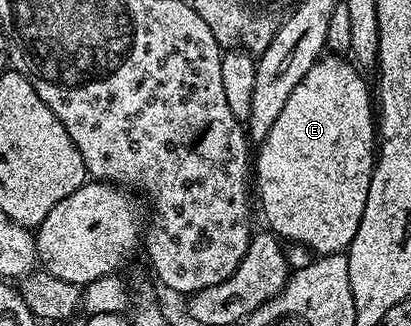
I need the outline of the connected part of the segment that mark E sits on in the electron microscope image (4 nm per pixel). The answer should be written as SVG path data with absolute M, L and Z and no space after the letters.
M320 57L313 69L301 77L301 85L289 93L285 109L273 121L273 129L269 129L265 141L258 146L253 161L257 203L263 206L266 226L280 240L300 243L315 251L311 253L316 256L346 252L357 233L357 225L361 225L361 213L365 213L365 201L369 197L377 154L377 115L373 110L372 88L370 91L359 75L362 75L360 68L346 58Z

